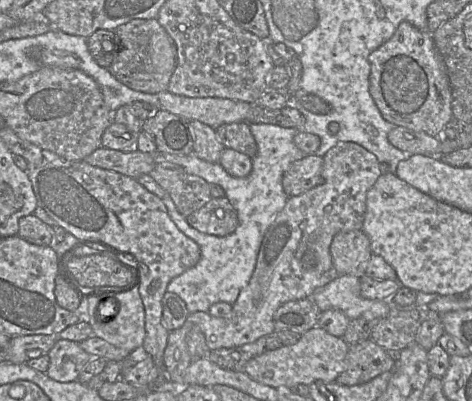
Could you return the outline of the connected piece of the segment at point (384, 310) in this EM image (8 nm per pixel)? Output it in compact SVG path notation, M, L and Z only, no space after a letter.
M339 275L328 284L317 288L308 298L321 312L339 310L349 320L359 317L380 320L391 314L395 308L391 301L363 298L360 294L360 280L352 275Z

